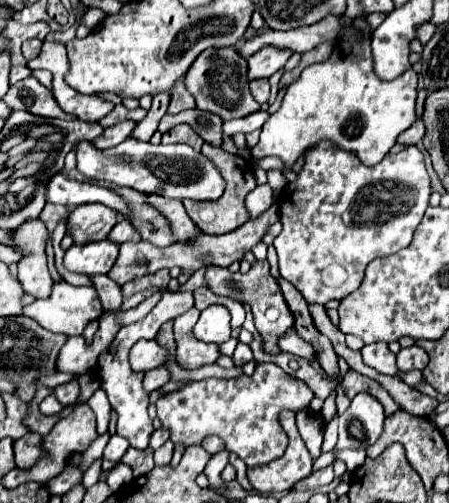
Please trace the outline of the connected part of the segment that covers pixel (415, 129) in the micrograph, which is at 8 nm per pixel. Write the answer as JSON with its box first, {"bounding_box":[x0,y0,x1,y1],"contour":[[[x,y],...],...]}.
{"bounding_box":[398,122,424,144],"contour":[[[416,122],[404,134],[400,134],[398,142],[400,144],[416,144],[416,142],[422,140],[422,136],[424,136],[424,124],[422,122]]]}

